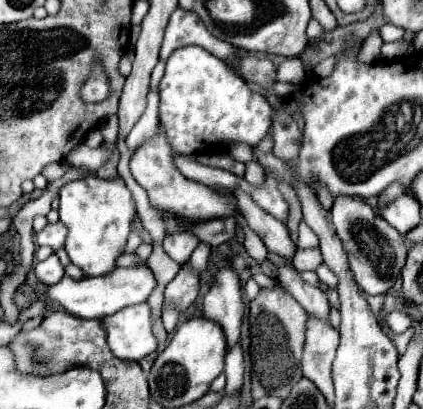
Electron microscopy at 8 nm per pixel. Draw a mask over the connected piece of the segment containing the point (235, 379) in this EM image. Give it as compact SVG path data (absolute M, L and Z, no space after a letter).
M241 343L233 345L229 351L227 351L227 357L225 357L225 377L227 377L227 393L231 391L237 391L241 389L243 385L243 351L241 351Z

